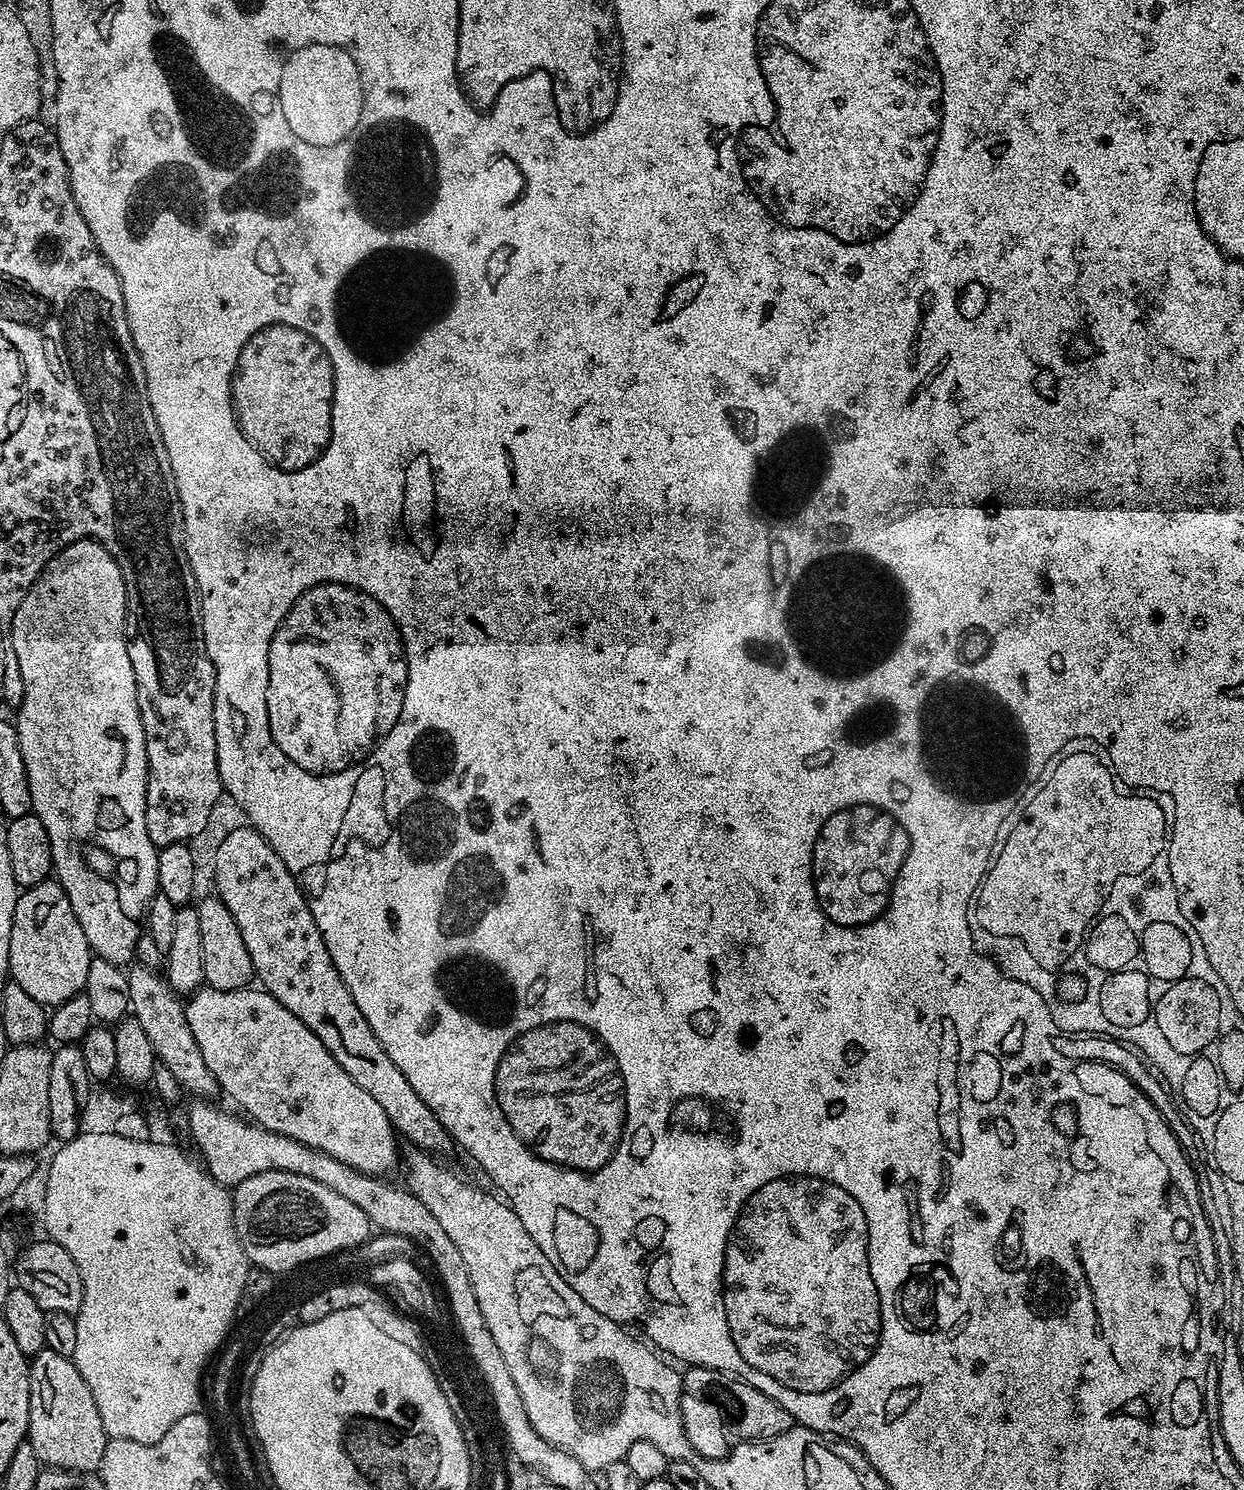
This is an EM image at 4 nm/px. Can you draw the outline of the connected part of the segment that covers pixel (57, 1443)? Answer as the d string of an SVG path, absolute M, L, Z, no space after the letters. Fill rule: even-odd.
M45 1347L31 1357L28 1366L30 1382L30 1418L27 1443L34 1446L41 1465L67 1472L95 1473L110 1439L102 1426L102 1414L94 1406L90 1386L78 1374L70 1356L63 1356Z

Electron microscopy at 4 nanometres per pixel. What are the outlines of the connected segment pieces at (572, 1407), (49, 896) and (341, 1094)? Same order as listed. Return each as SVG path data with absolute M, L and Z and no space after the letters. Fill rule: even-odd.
M413 1147L407 1151L402 1156L402 1168L404 1164L408 1175L406 1187L438 1218L446 1235L462 1253L466 1270L470 1270L470 1282L474 1282L474 1294L478 1294L482 1318L486 1318L486 1326L494 1334L494 1342L498 1342L510 1374L514 1374L518 1394L522 1394L522 1406L526 1406L534 1430L546 1442L574 1454L590 1470L603 1470L610 1462L623 1460L626 1450L639 1440L654 1442L669 1462L685 1460L696 1464L698 1454L686 1434L680 1413L681 1373L676 1373L671 1368L673 1365L657 1355L643 1339L635 1340L627 1327L598 1314L594 1306L586 1306L564 1281L564 1275L554 1270L550 1258L538 1250L538 1242L526 1234L526 1226L522 1226L522 1218L518 1218L511 1204L499 1195L487 1196L482 1189L467 1184L458 1173L439 1164L435 1155Z
M43 880L17 895L10 926L8 970L15 984L22 986L34 1002L57 1006L81 995L93 957L92 947L86 942L86 934L82 934L82 926L59 880Z
M204 986L187 997L184 1013L186 1022L190 1022L190 1030L198 1041L198 1050L202 1050L202 1059L206 1062L206 1066L210 1066L210 1074L214 1074L219 1091L225 1092L237 1104L235 1107L245 1117L251 1118L260 1127L270 1130L274 1134L294 1138L294 1142L302 1142L314 1150L322 1150L322 1154L330 1154L330 1158L338 1158L338 1162L351 1168L357 1168L368 1176L383 1177L388 1174L384 1172L390 1171L395 1164L397 1167L396 1140L398 1141L398 1133L392 1127L386 1110L382 1110L382 1106L378 1106L377 1100L372 1095L366 1094L366 1090L362 1090L362 1086L358 1086L358 1082L354 1082L354 1078L350 1078L350 1074L346 1074L346 1070L342 1070L342 1066L338 1066L338 1058L334 1058L334 1054L330 1054L330 1050L326 1050L326 1046L322 1046L322 1038L318 1038L318 1034L314 1034L314 1030L310 1030L310 1026L306 1026L306 1022L294 1018L294 1014L290 1014L290 1010L286 1010L286 1006L282 1006L282 1002L278 1002L271 994L256 986L238 990L214 990Z

